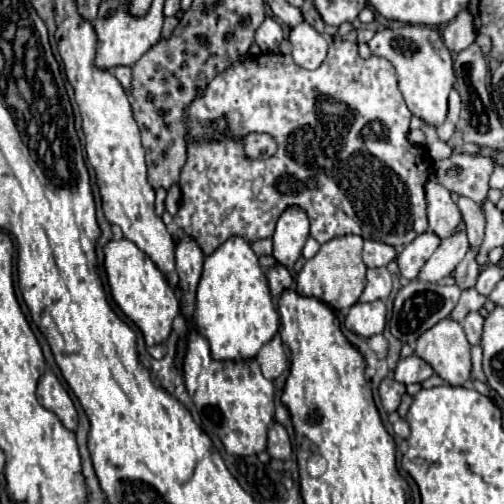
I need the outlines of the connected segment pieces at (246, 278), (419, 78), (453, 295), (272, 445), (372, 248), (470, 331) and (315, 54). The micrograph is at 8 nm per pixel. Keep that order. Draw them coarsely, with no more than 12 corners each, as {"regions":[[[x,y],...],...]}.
{"regions":[[[235,236],[205,258],[195,328],[213,360],[279,330],[265,272]],[[429,26],[369,40],[387,58],[407,108],[443,124],[455,82],[451,52]],[[413,280],[395,296],[391,334],[413,344],[461,290]],[[279,422],[269,426],[267,454],[291,458],[291,440]],[[367,240],[363,262],[367,268],[387,266],[395,248],[383,242]],[[479,312],[467,314],[463,328],[467,340],[481,342],[483,318]],[[309,22],[291,28],[293,60],[315,70],[327,40]]]}

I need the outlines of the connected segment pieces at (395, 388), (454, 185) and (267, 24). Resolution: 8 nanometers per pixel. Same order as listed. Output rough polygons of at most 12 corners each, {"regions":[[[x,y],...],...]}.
{"regions":[[[385,378],[379,396],[385,412],[399,408],[405,384]],[[453,154],[433,178],[449,192],[483,202],[493,156]],[[271,16],[259,26],[255,42],[263,52],[279,52],[285,38],[281,24]]]}

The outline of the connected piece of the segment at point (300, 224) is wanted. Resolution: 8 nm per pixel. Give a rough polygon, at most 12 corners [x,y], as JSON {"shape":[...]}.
{"shape":[[289,206],[277,220],[273,256],[293,268],[309,238],[309,218]]}

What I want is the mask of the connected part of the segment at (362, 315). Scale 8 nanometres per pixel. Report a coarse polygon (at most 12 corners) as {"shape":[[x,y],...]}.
{"shape":[[381,300],[351,306],[345,326],[369,338],[381,334],[387,308]]}

